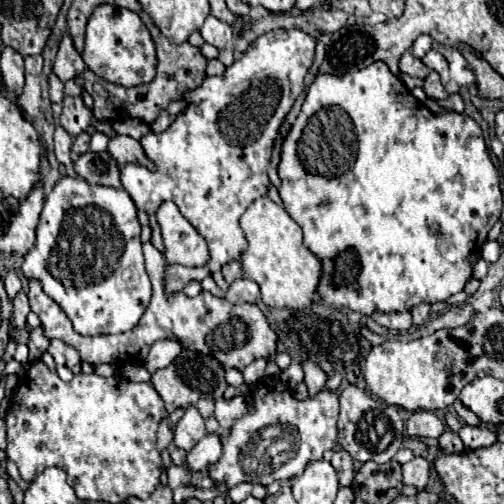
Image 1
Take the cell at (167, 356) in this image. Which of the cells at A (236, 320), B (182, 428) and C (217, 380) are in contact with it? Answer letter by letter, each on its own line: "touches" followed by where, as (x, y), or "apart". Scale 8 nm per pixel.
A: touches (161, 339)
B: apart
C: touches (167, 365)

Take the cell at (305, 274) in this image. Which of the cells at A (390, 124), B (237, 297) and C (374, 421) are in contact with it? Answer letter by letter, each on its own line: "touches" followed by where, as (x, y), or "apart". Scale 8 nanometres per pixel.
A: touches (306, 247)
B: touches (257, 285)
C: apart

